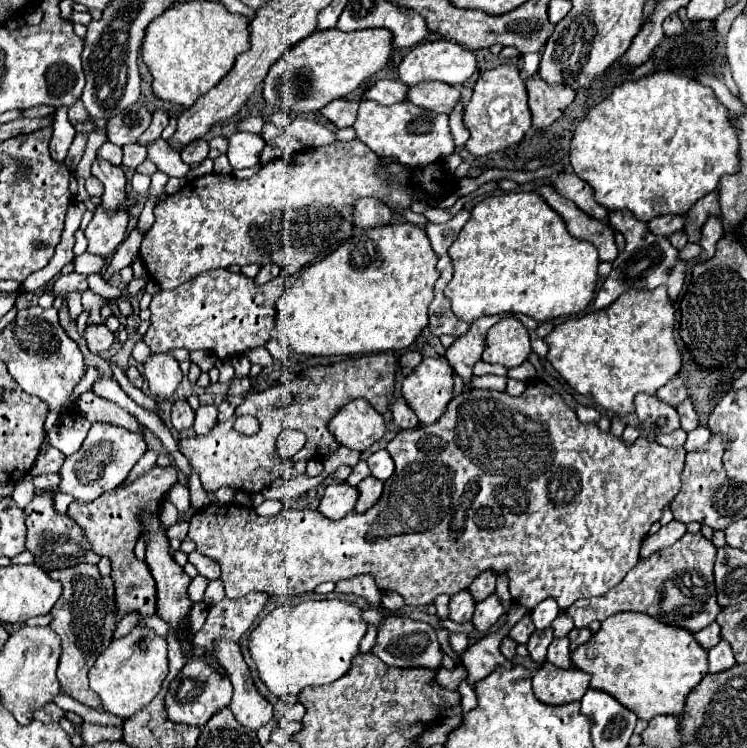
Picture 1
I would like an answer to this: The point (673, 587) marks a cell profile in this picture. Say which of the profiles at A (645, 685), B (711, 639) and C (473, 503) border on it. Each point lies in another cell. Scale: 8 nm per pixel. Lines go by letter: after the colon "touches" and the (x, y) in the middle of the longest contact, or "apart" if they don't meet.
A: touches (651, 617)
B: touches (704, 627)
C: touches (605, 592)

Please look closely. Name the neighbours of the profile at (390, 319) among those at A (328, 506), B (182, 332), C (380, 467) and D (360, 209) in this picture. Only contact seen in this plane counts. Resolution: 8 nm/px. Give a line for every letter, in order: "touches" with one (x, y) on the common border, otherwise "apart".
A: apart
B: touches (284, 291)
C: apart
D: touches (371, 227)

